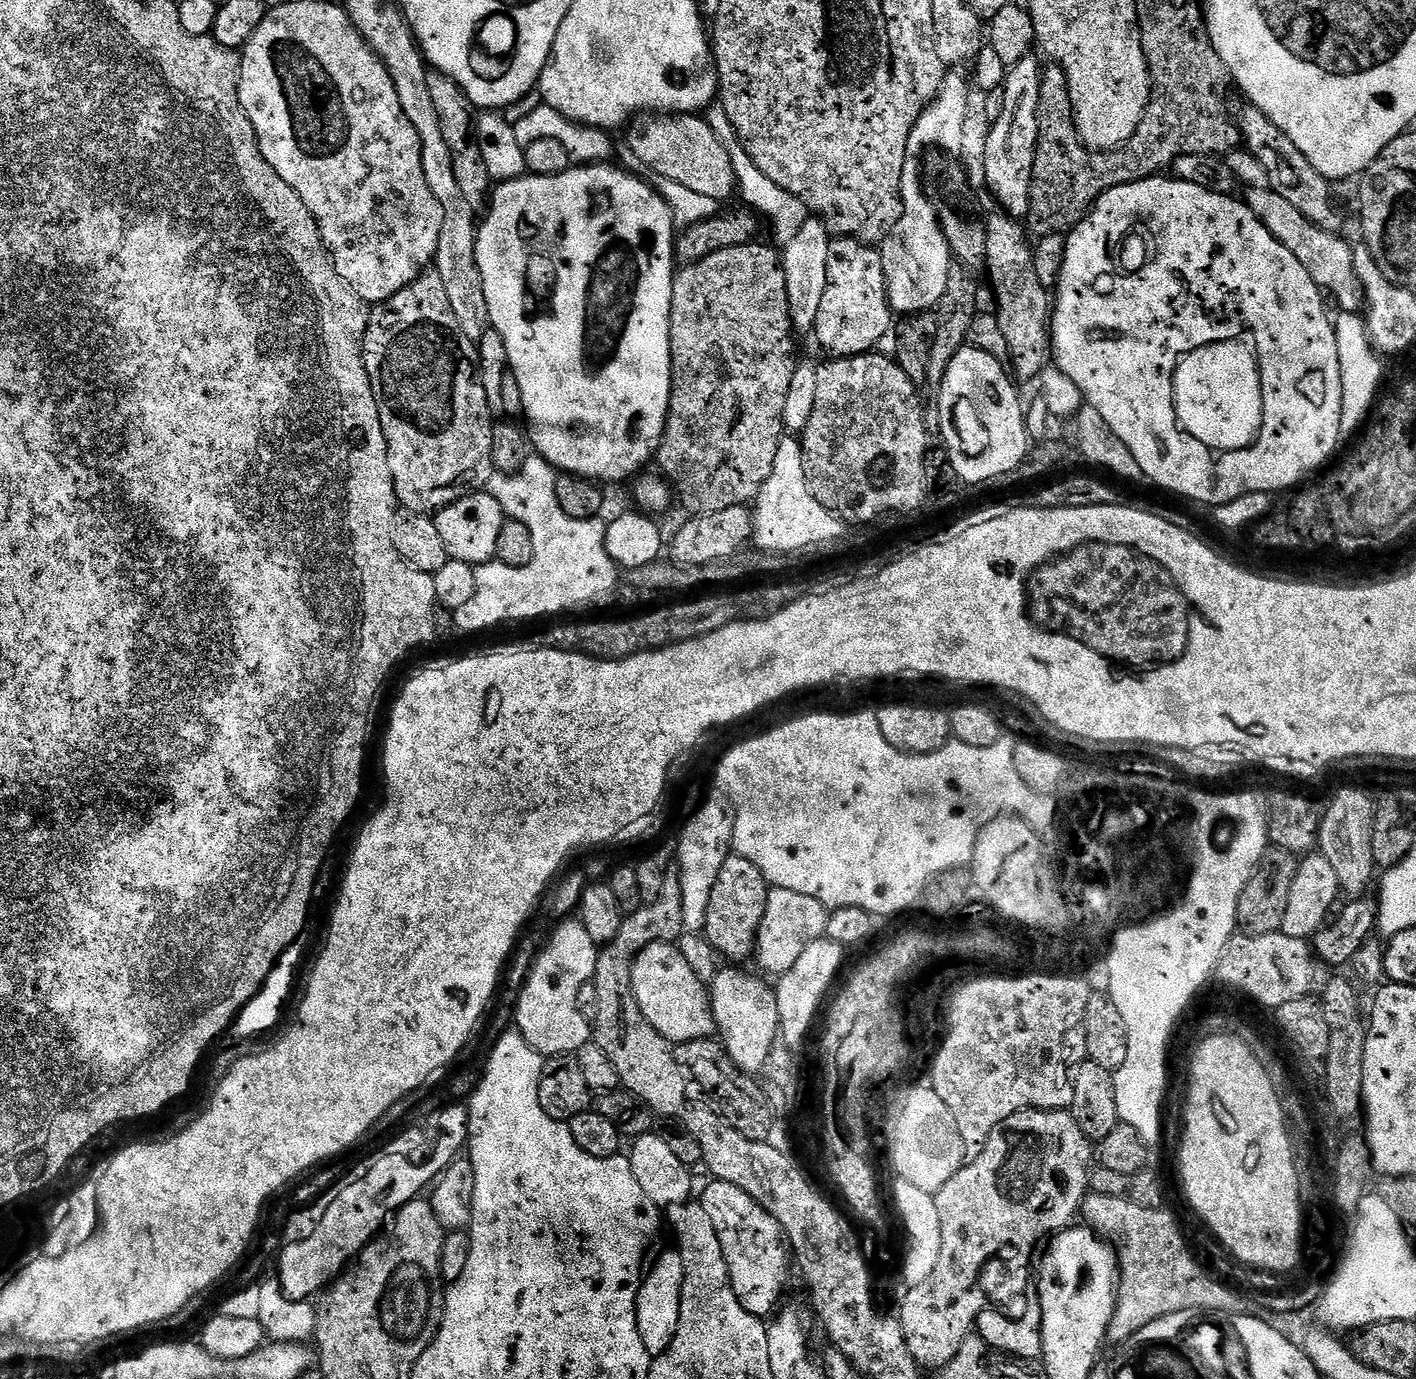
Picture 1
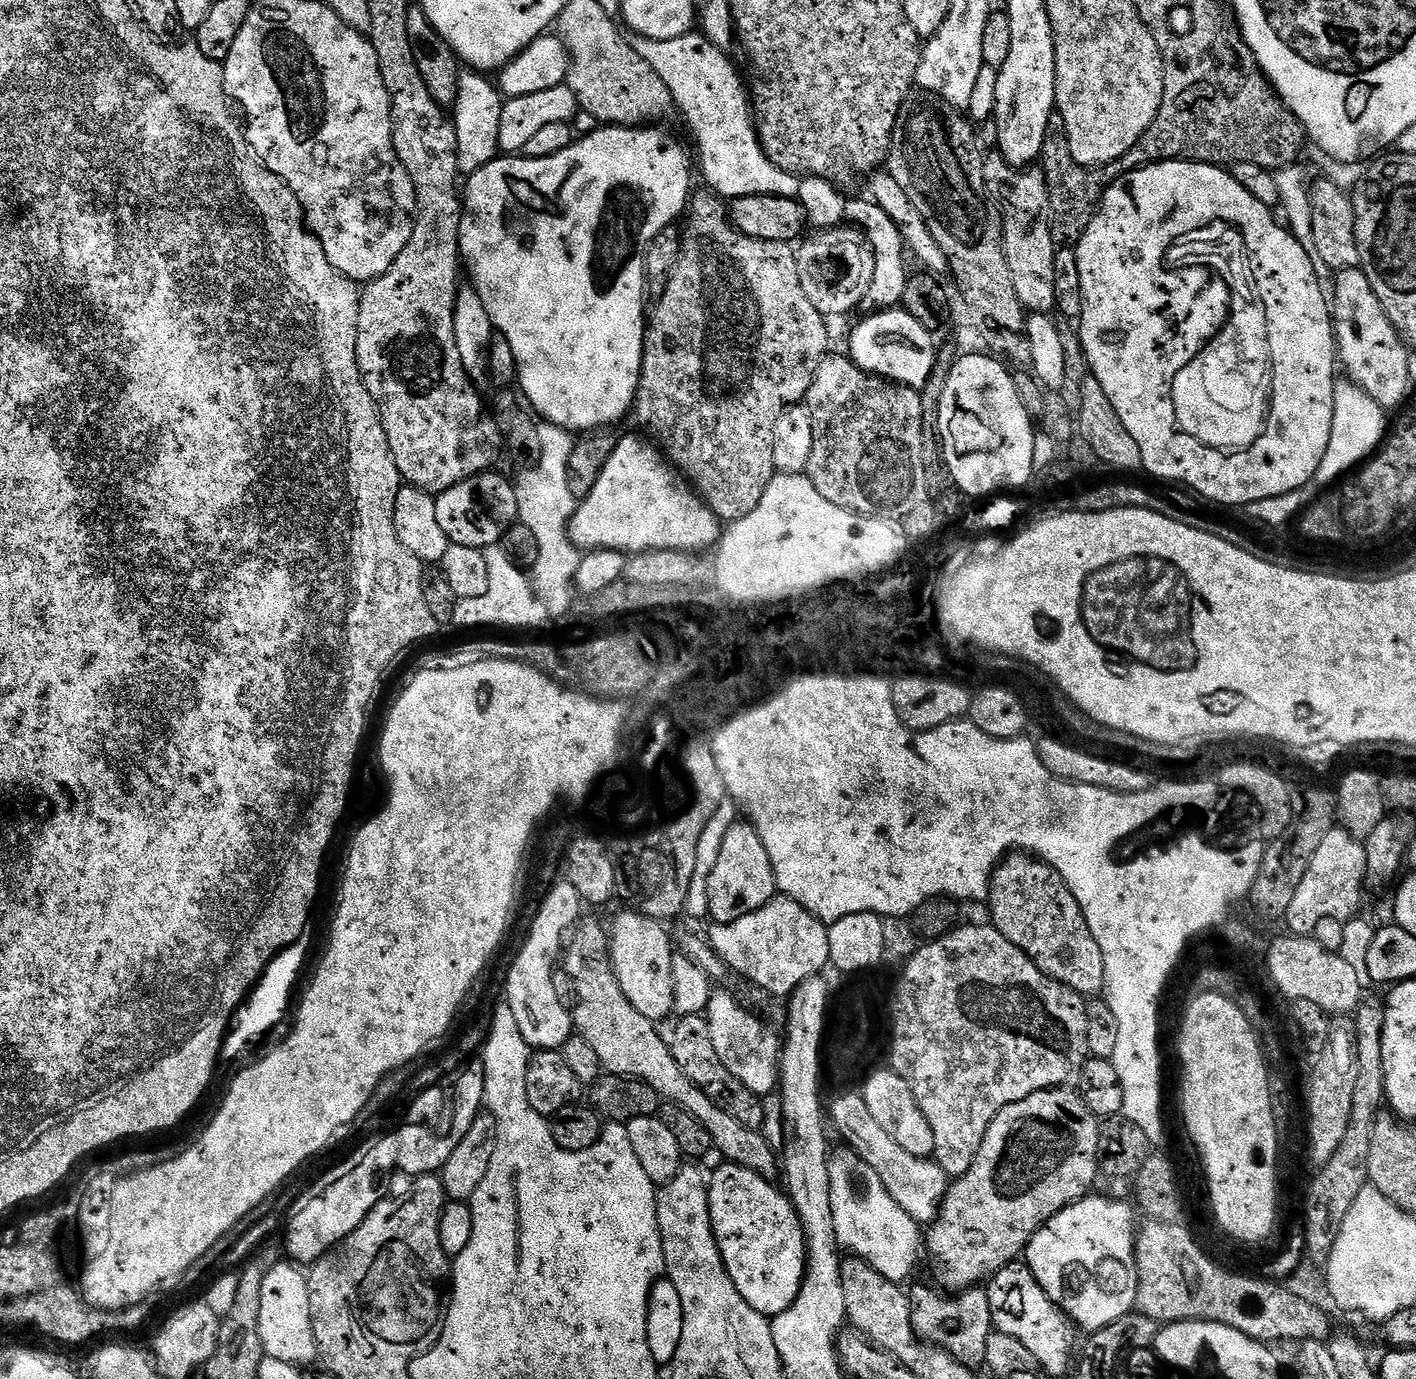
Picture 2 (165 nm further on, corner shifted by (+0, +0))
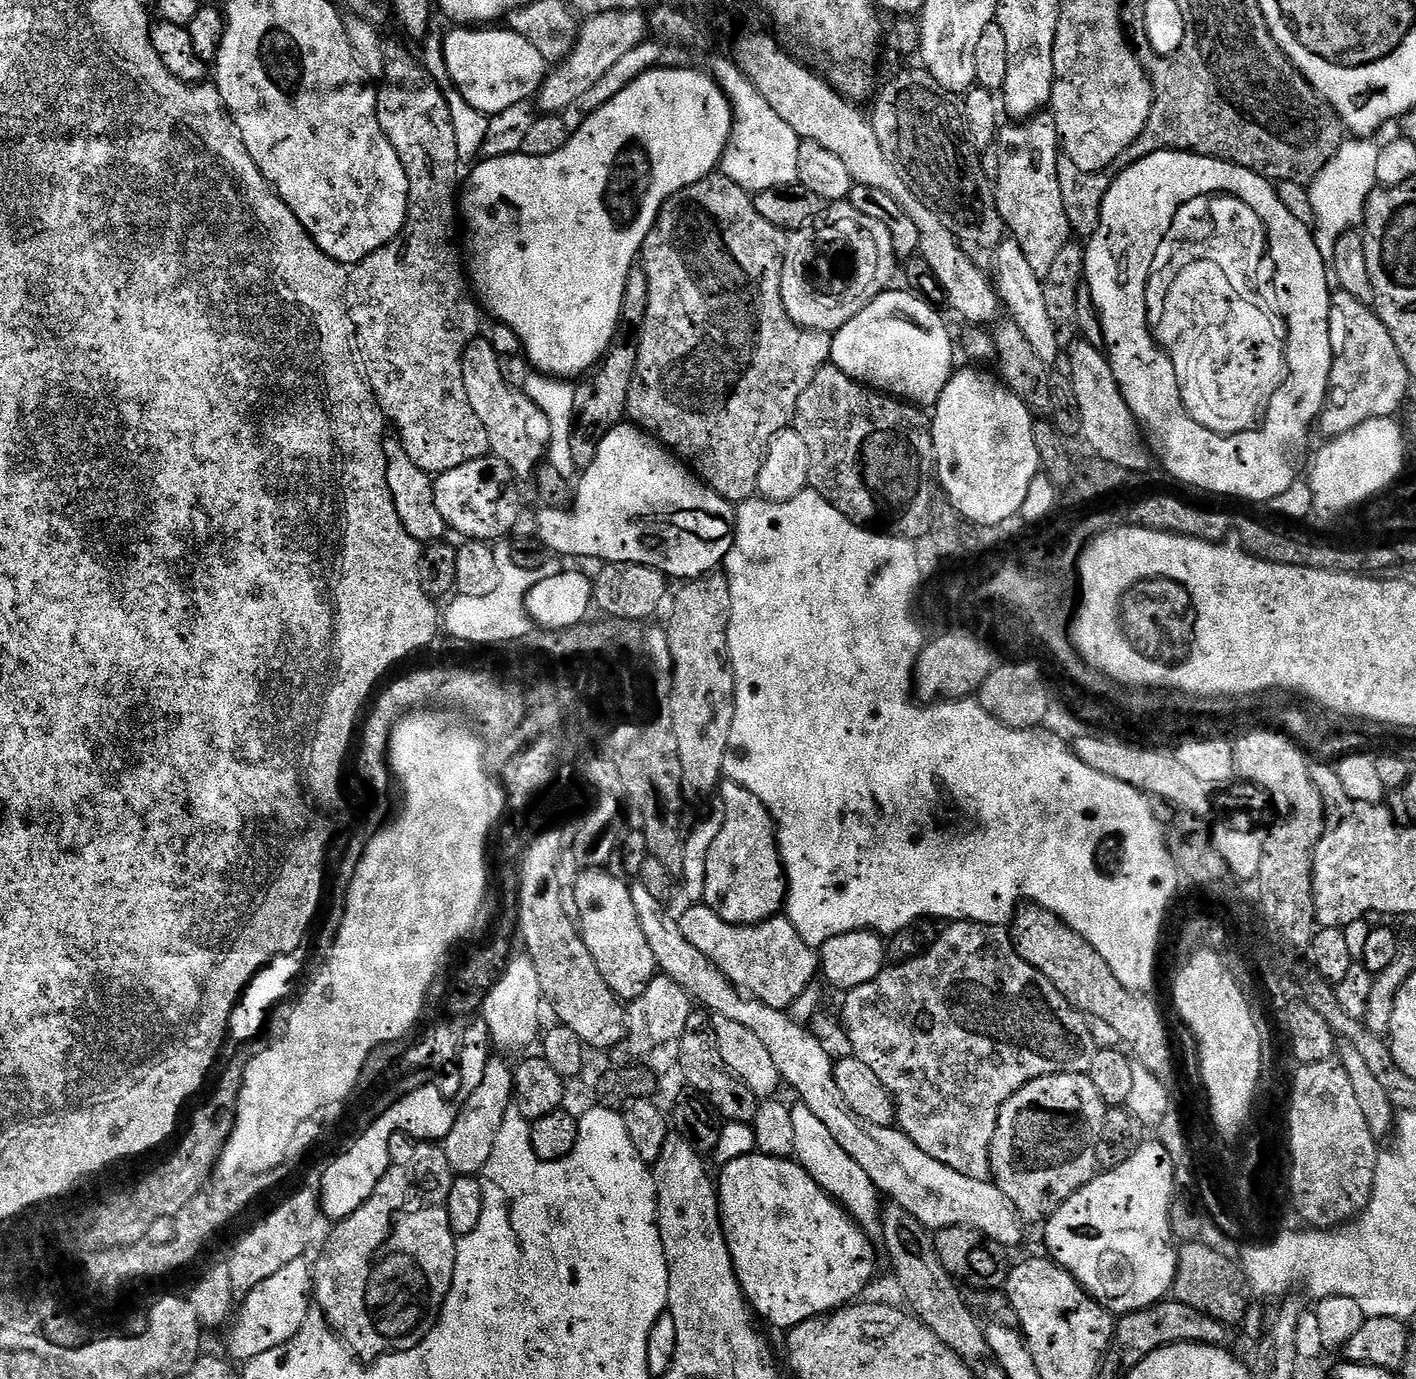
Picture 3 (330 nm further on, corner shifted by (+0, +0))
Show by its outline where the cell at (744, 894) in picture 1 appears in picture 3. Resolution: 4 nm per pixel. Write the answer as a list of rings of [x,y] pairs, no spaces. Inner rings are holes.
[[[730,779],[721,783],[718,796],[724,799],[724,816],[722,815],[720,829],[710,846],[710,854],[706,854],[703,903],[728,924],[761,924],[763,920],[781,915],[788,899],[788,877],[784,871],[784,862],[780,858],[778,833],[774,827],[772,813],[761,800],[750,794],[750,790],[746,790],[746,786],[738,786]]]

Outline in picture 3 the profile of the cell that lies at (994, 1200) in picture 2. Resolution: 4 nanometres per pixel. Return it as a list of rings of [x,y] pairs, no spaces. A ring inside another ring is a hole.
[[[1083,1072],[1043,1076],[1022,1086],[1022,1090],[1006,1101],[994,1130],[988,1161],[992,1167],[991,1179],[1015,1208],[1017,1216],[1025,1221],[1047,1221],[1073,1194],[1098,1175],[1096,1147],[1108,1109],[1094,1087],[1094,1082],[1090,1082],[1090,1078]]]

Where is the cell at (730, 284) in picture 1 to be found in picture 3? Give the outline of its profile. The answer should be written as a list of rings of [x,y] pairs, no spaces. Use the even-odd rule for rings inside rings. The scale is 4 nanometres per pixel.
[[[719,170],[694,182],[694,186],[686,186],[674,193],[662,206],[656,225],[640,247],[639,259],[646,270],[646,282],[650,282],[650,306],[646,306],[640,327],[640,344],[636,348],[638,366],[628,391],[627,419],[644,432],[655,434],[664,448],[675,453],[696,476],[733,506],[739,506],[757,495],[758,474],[770,442],[782,429],[793,423],[798,398],[802,398],[806,386],[814,382],[818,370],[832,359],[832,336],[829,333],[800,328],[786,314],[786,306],[782,302],[782,266],[787,249],[788,236],[778,226],[766,222],[762,214],[758,214],[753,193],[726,178]]]

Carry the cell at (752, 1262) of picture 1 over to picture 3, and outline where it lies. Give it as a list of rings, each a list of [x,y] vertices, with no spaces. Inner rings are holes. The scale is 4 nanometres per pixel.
[[[760,1151],[750,1153],[742,1158],[734,1158],[734,1162],[723,1165],[719,1169],[720,1180],[718,1176],[718,1195],[720,1198],[720,1223],[724,1225],[724,1237],[730,1250],[732,1259],[732,1268],[736,1271],[736,1277],[740,1283],[740,1289],[744,1291],[744,1298],[748,1301],[753,1313],[764,1320],[769,1320],[776,1328],[791,1330],[796,1328],[802,1322],[813,1320],[816,1316],[829,1315],[853,1302],[859,1301],[860,1296],[868,1288],[868,1283],[876,1276],[876,1252],[872,1249],[873,1242],[867,1232],[856,1224],[848,1215],[847,1209],[840,1203],[836,1203],[829,1196],[828,1192],[822,1188],[807,1173],[807,1170],[795,1159],[764,1156]]]

